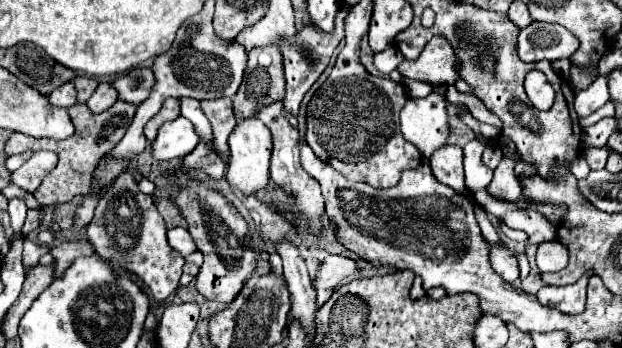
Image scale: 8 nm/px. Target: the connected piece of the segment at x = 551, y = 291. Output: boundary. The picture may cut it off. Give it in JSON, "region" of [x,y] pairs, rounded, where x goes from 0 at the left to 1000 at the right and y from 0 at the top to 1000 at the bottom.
{"region":[[[942,779],[929,807],[904,825],[871,825],[865,836],[865,865],[894,882],[904,897],[916,902],[934,899],[941,885],[942,830],[945,802],[955,790],[955,779]]]}

